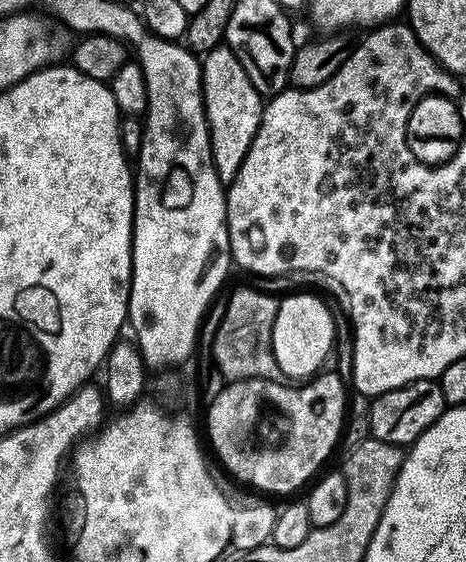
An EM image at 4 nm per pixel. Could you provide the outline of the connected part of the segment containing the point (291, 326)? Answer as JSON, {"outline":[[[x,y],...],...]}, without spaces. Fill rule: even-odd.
{"outline":[[[290,294],[279,301],[272,328],[272,348],[276,364],[290,380],[309,380],[323,369],[334,346],[334,318],[314,294]]]}

